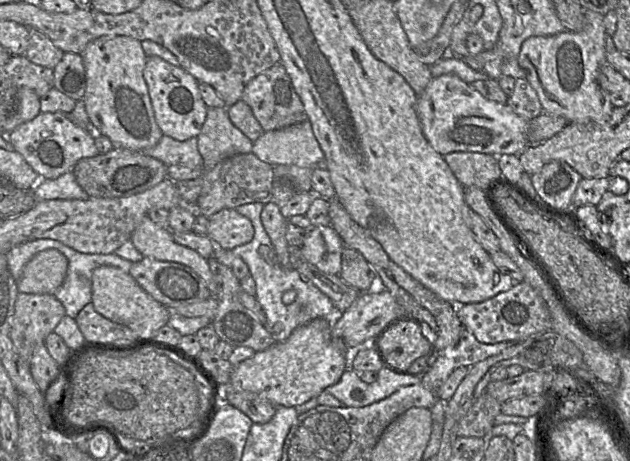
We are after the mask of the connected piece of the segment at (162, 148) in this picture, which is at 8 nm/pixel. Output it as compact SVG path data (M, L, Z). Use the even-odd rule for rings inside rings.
M163 135L155 146L143 149L140 152L158 159L166 166L183 165L191 169L202 168L203 166L196 137L179 141Z

